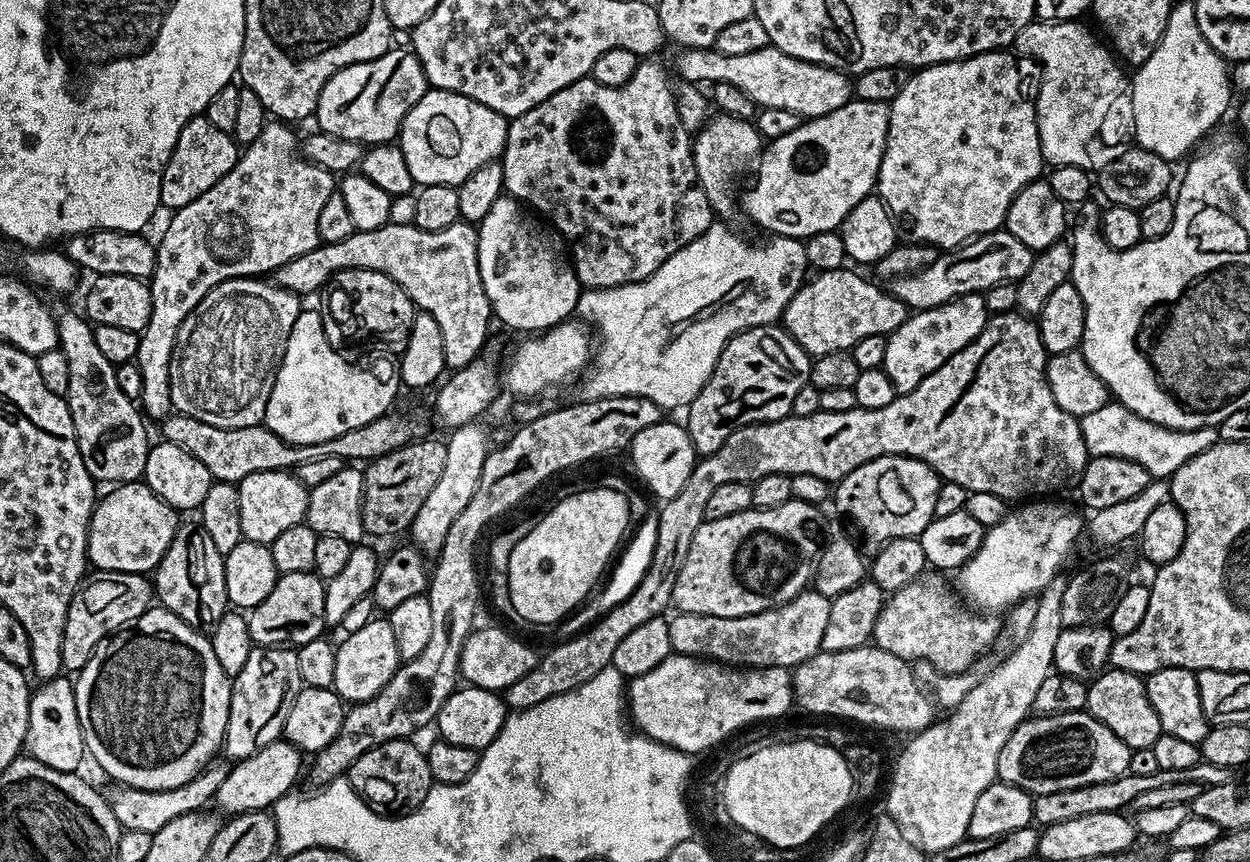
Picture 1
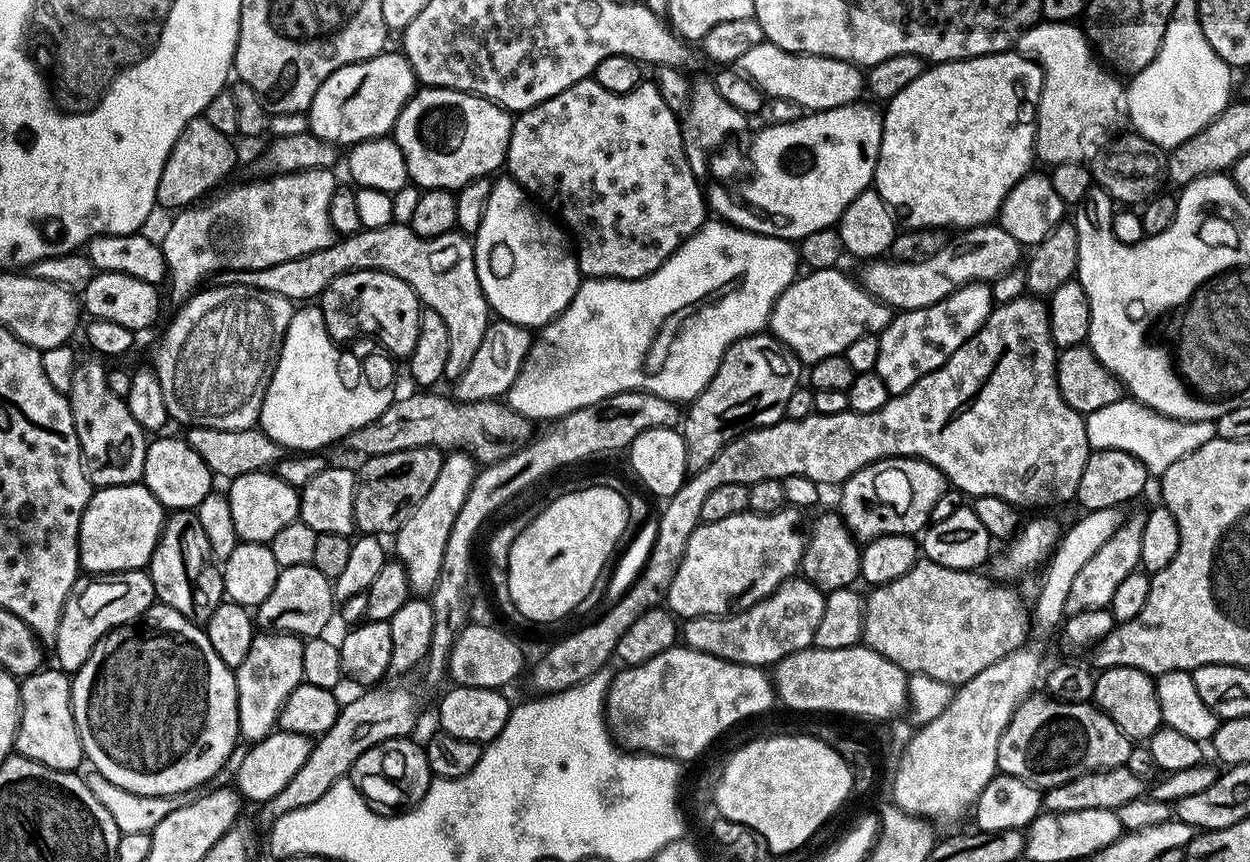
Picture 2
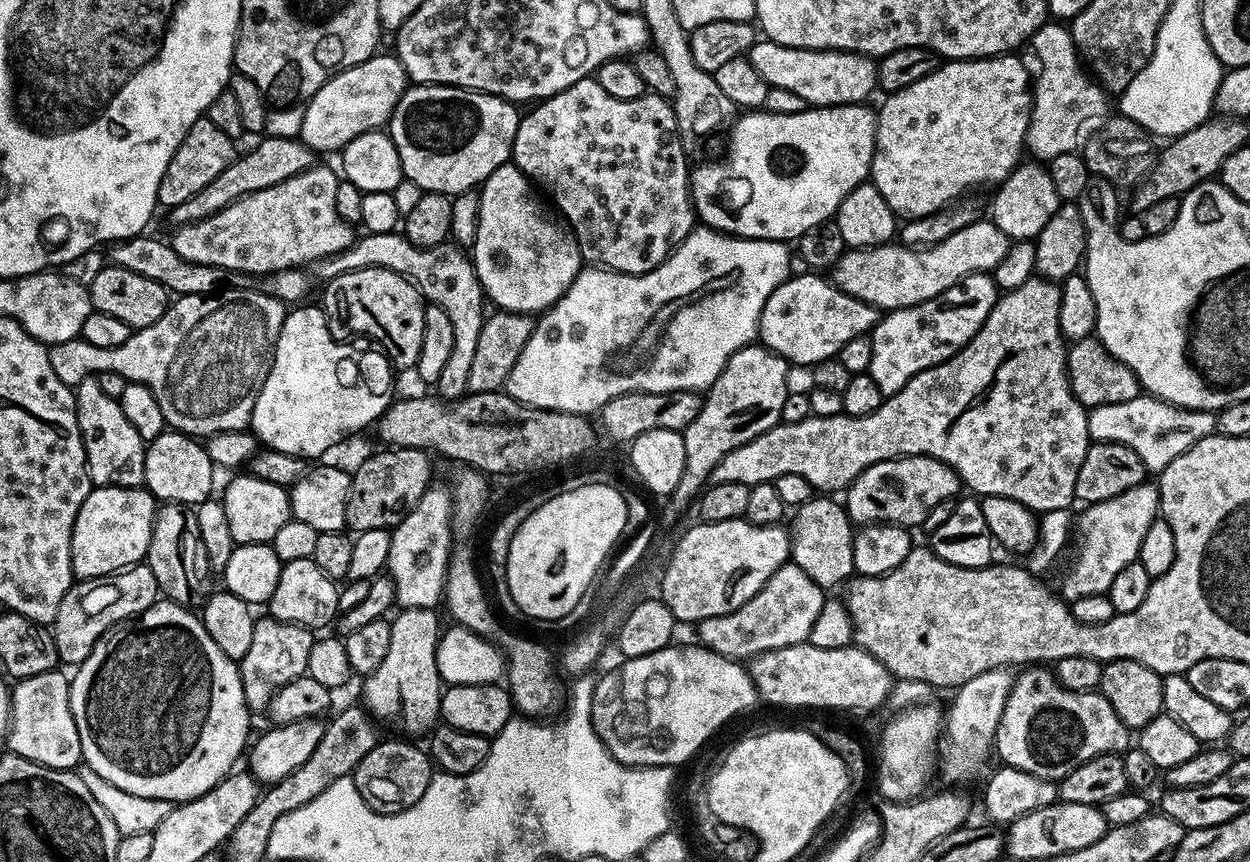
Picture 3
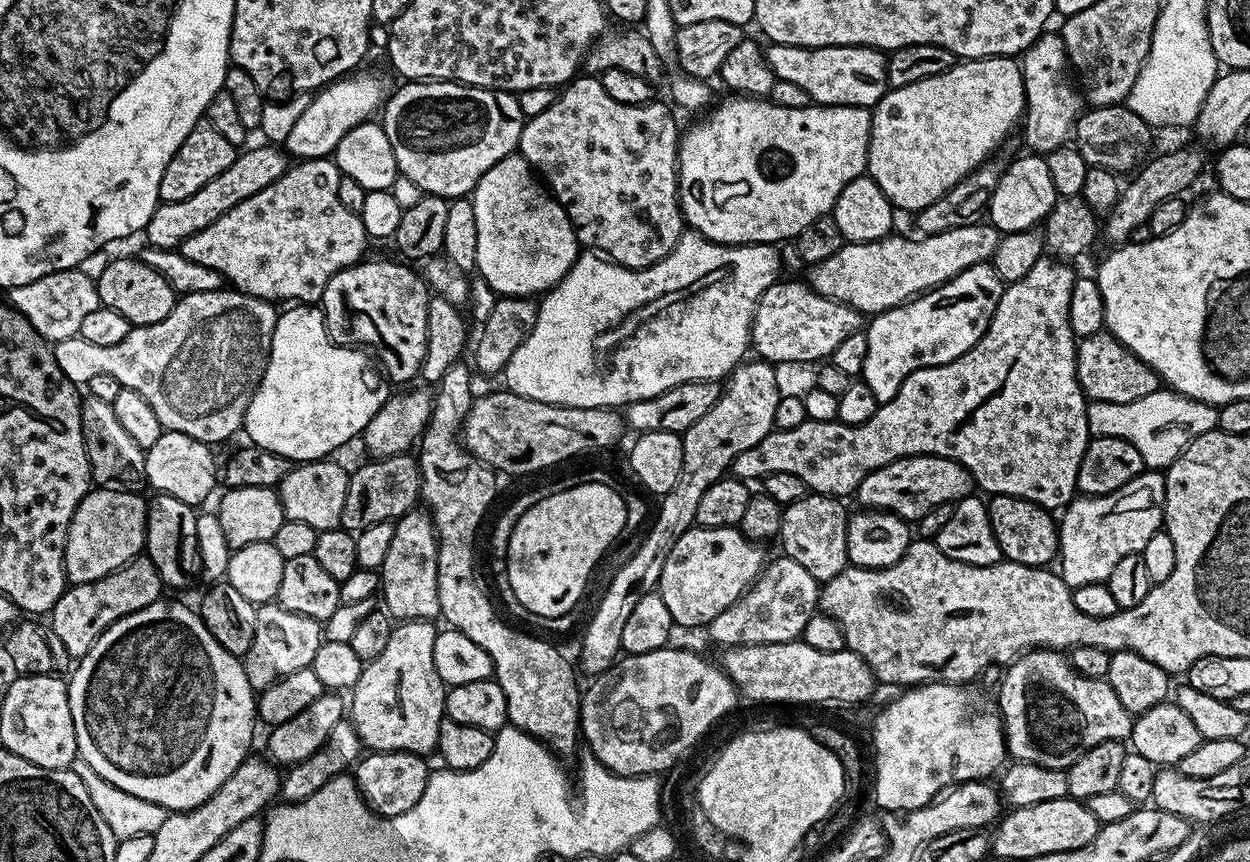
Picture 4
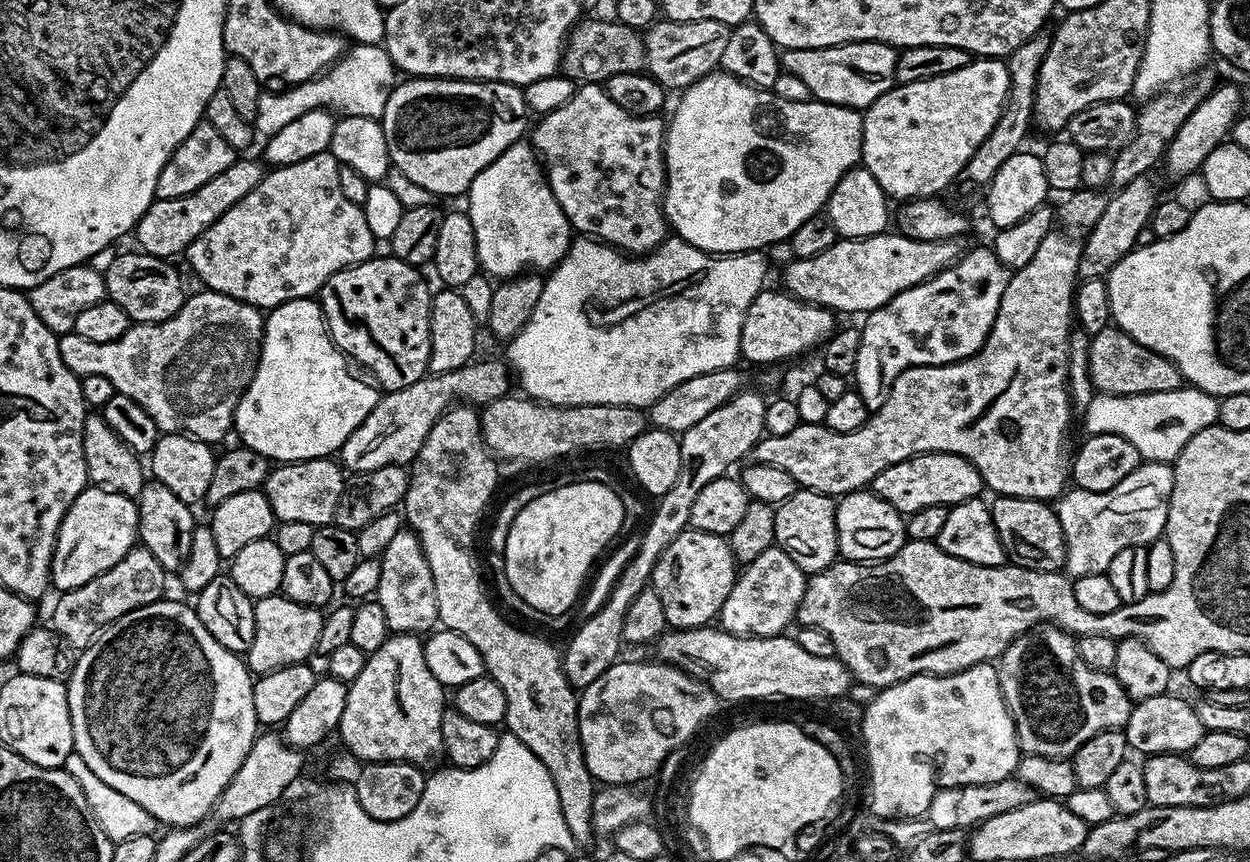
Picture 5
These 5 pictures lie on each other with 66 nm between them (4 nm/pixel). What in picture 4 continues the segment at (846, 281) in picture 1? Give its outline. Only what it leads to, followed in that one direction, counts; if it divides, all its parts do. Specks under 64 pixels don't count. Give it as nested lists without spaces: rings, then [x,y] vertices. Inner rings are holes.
[[[777,279],[775,284],[771,284],[764,291],[752,319],[752,339],[750,344],[754,352],[756,348],[755,355],[759,359],[766,360],[773,366],[812,363],[812,365],[815,365],[817,362],[827,361],[831,357],[832,351],[838,346],[838,342],[843,342],[850,334],[861,331],[861,313],[854,311],[850,305],[818,294],[803,279],[784,279]]]

